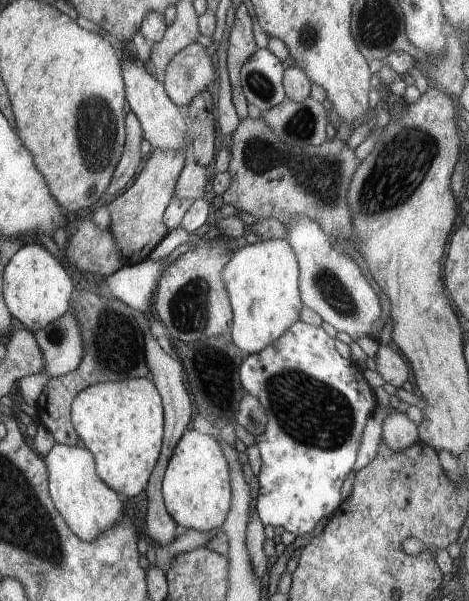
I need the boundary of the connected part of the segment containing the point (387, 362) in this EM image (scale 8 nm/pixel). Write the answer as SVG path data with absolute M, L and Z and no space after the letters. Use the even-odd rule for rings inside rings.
M378 344L374 362L376 372L385 383L396 388L405 383L407 375L409 375L409 367L399 353L395 353L388 346Z

